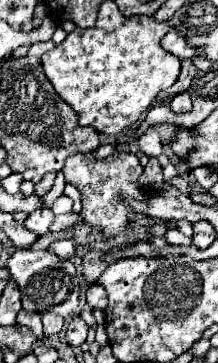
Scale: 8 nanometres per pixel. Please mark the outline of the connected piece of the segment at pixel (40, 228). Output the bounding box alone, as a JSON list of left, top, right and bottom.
[24,207,54,235]

